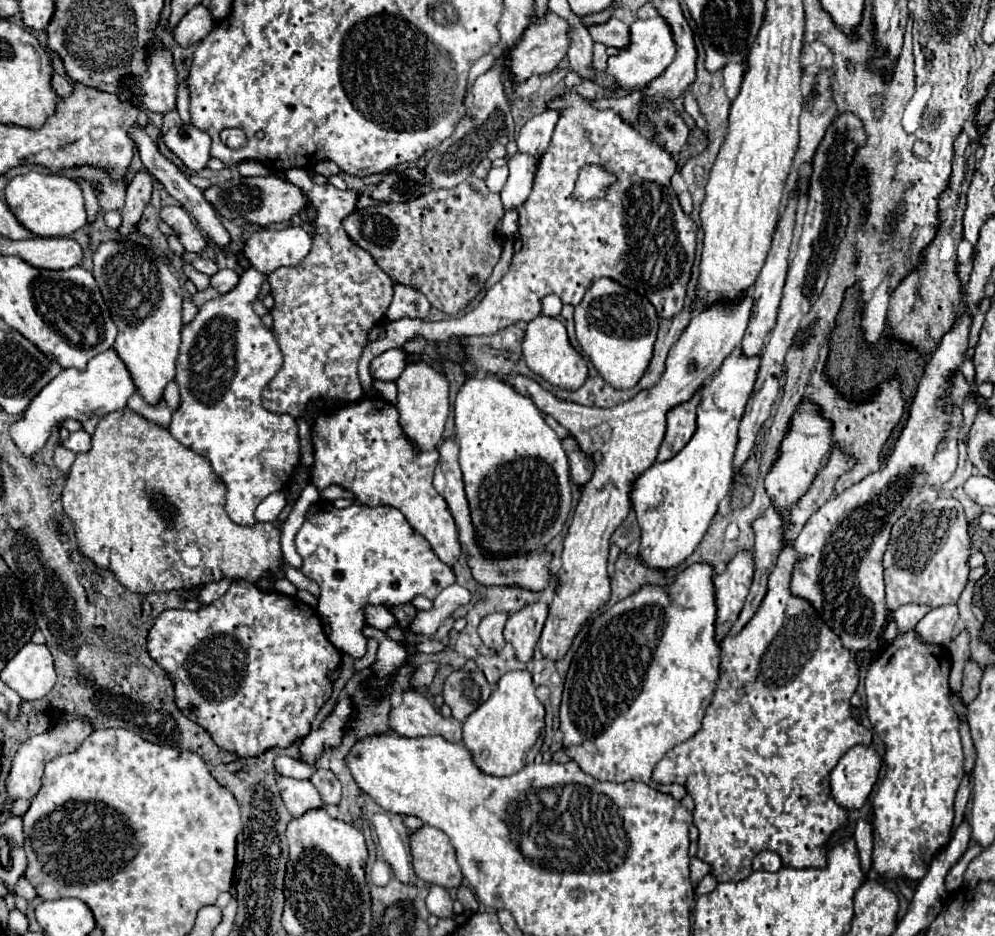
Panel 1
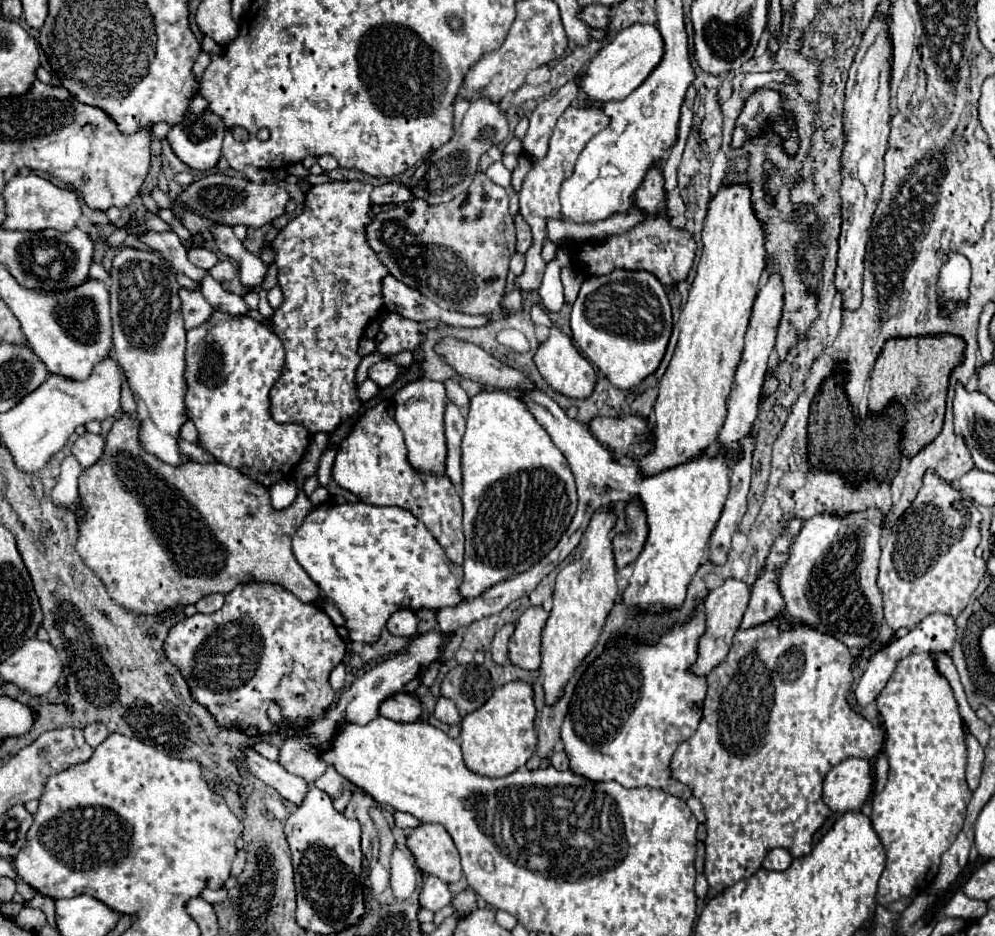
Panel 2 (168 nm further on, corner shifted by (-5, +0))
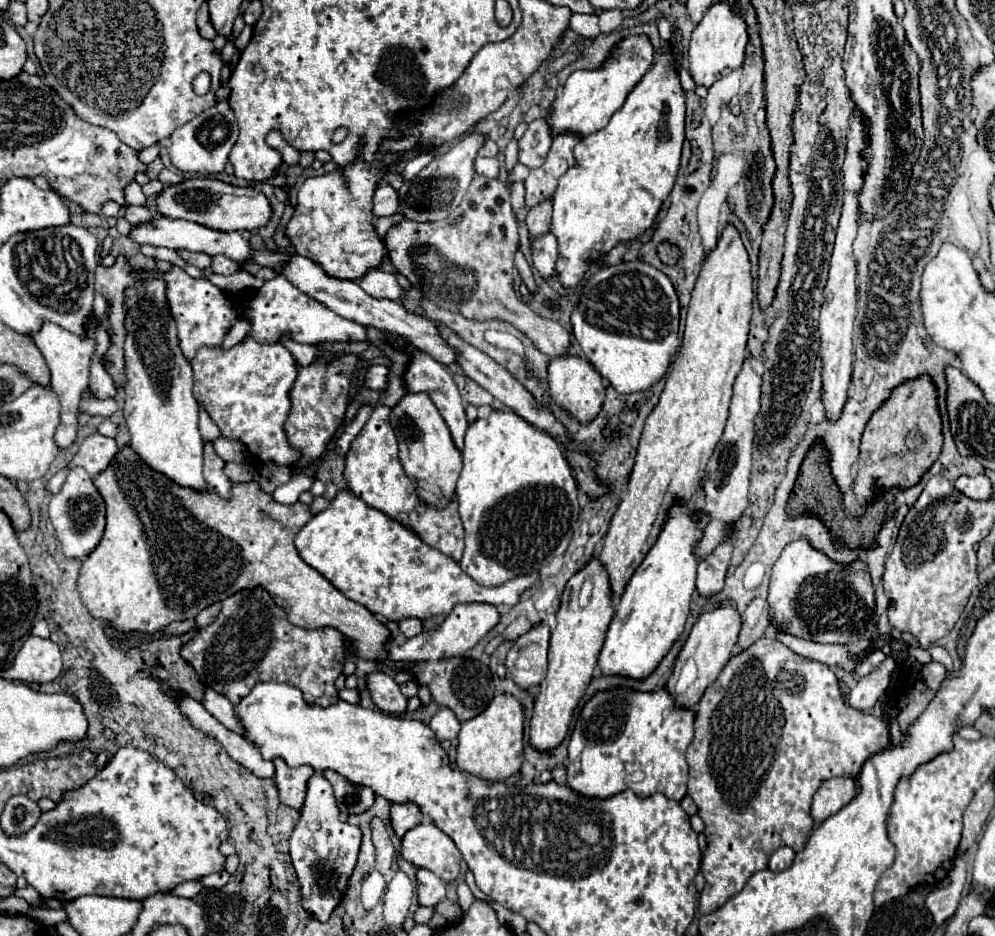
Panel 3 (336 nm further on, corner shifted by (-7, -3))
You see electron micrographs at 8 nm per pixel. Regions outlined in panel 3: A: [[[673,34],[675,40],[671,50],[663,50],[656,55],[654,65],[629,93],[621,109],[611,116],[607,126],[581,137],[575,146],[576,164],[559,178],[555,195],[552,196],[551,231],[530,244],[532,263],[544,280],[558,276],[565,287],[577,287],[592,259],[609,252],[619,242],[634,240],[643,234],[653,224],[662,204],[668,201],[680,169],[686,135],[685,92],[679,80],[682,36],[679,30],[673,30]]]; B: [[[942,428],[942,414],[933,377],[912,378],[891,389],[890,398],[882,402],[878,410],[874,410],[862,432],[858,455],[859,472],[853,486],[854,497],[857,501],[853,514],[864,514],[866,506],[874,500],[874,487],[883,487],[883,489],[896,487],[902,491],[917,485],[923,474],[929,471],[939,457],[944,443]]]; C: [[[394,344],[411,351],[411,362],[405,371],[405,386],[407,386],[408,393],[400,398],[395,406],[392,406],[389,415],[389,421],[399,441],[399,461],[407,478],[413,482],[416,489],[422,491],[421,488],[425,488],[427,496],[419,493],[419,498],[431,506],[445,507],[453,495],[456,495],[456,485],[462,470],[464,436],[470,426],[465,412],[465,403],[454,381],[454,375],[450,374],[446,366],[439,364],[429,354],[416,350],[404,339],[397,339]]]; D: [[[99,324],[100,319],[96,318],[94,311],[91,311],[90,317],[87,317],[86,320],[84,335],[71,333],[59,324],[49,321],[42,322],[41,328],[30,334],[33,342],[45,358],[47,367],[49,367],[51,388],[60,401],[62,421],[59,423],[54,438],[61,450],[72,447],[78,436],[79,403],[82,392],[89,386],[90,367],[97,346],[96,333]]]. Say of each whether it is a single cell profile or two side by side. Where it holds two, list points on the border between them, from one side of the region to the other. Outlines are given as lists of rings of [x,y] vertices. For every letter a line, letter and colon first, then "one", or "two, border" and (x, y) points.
A: two, border (550, 233), (553, 234), (558, 246), (558, 257), (555, 263), (555, 272), (558, 275)
B: one
C: two, border (408, 392), (424, 391), (428, 395), (444, 421), (454, 445), (461, 451)
D: one

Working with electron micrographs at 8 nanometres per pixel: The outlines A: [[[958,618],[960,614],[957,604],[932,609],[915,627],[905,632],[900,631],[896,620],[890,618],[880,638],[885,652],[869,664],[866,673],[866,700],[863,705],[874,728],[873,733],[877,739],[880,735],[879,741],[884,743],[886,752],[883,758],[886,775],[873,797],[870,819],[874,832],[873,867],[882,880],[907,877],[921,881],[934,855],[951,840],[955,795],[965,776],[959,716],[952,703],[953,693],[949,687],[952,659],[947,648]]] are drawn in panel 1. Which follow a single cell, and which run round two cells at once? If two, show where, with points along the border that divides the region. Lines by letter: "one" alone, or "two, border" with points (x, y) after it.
A: two, border (914, 627), (926, 642), (946, 646)

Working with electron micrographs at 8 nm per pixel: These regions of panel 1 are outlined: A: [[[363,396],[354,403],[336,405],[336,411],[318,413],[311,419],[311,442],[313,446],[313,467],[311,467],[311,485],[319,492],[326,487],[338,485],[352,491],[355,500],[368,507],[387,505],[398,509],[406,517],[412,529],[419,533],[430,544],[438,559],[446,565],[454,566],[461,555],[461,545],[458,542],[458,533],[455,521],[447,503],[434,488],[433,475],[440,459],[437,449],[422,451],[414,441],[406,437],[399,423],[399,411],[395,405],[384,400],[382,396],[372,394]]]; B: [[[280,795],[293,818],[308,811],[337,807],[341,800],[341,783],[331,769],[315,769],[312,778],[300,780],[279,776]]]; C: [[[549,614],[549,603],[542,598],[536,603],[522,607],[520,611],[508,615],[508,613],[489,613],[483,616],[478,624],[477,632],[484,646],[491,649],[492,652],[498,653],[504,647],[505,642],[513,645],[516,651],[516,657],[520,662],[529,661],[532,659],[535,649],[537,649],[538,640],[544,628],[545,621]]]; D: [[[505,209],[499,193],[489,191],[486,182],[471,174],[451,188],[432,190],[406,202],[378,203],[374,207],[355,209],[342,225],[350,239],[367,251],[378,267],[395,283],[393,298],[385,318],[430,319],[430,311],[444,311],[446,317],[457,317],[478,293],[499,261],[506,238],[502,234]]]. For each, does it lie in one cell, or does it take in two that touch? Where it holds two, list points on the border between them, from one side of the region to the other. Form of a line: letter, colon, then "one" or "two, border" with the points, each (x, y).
A: one
B: two, border (309, 779), (317, 793), (326, 806)
C: two, border (508, 615), (502, 629), (505, 641)
D: two, border (395, 284), (406, 284), (419, 290), (427, 298), (432, 309)

